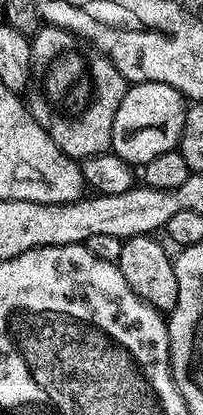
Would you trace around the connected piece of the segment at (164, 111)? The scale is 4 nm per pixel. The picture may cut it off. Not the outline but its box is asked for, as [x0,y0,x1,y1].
[110,83,187,165]

